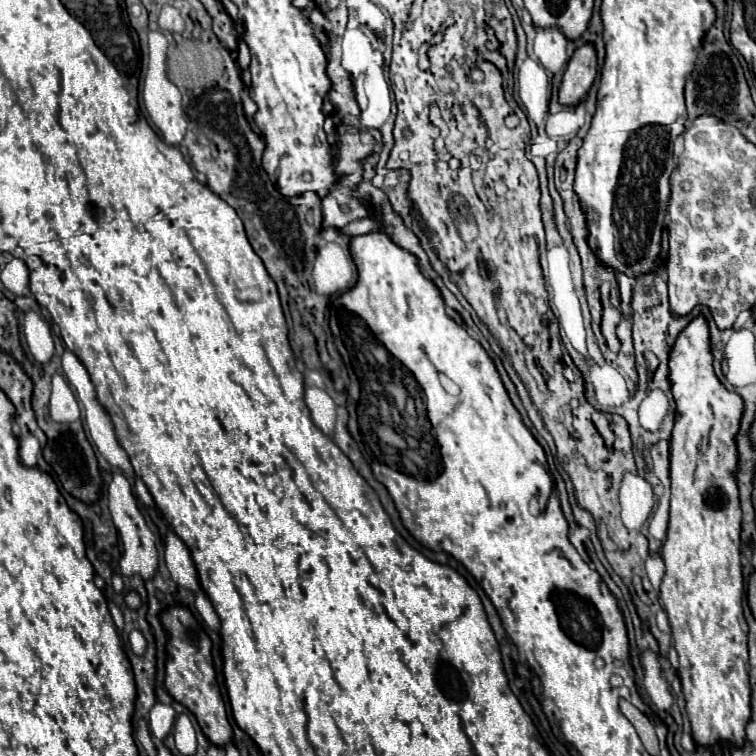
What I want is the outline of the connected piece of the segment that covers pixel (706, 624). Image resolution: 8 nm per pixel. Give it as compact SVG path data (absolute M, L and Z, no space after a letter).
M698 315L678 335L668 357L676 419L670 437L672 497L670 527L662 543L666 573L660 597L672 625L694 741L706 747L718 741L742 747L750 721L750 681L748 625L742 613L742 509L734 473L738 469L736 437L744 399L724 387L714 373L712 361L708 321Z

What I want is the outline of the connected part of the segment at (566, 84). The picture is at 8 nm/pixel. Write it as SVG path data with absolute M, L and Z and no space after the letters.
M584 43L574 51L560 85L560 103L578 105L596 79L596 47Z

